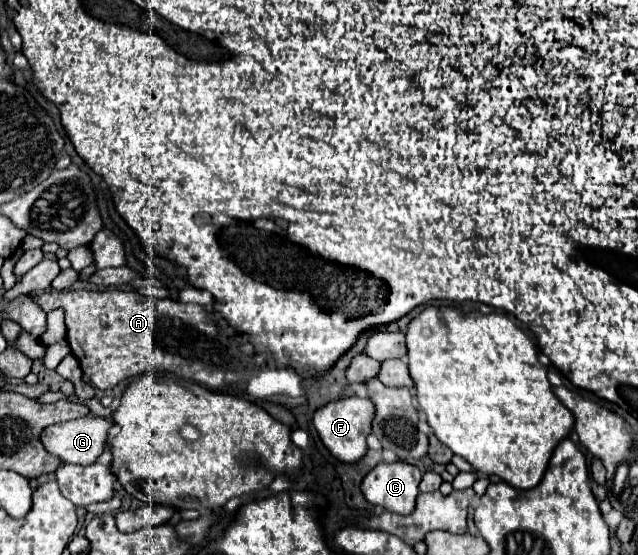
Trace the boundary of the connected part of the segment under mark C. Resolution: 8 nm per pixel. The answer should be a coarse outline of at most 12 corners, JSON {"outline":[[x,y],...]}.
{"outline":[[379,462],[361,482],[365,498],[387,512],[415,510],[421,472]]}

